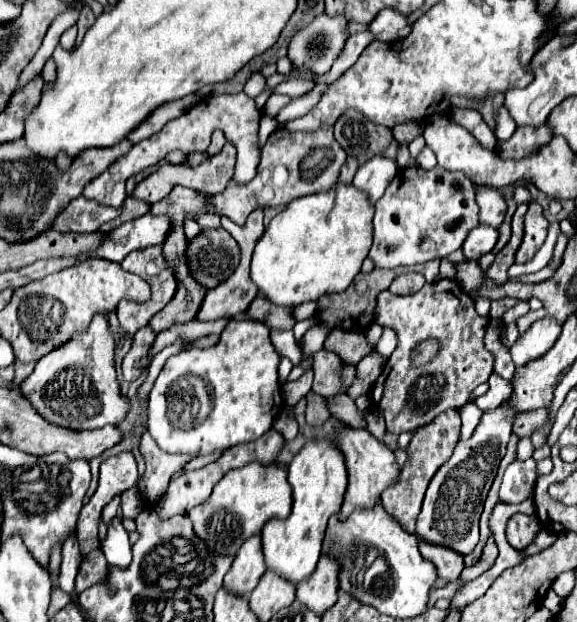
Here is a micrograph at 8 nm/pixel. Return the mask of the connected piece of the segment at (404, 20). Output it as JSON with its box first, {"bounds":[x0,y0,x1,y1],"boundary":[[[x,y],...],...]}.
{"bounds":[370,9,412,43],"boundary":[[[384,9],[380,15],[370,23],[370,31],[376,35],[376,39],[382,39],[386,43],[394,43],[398,39],[404,39],[412,31],[412,23],[406,15]]]}

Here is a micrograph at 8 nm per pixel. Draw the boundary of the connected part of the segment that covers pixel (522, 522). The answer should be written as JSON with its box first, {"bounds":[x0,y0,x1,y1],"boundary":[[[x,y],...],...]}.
{"bounds":[506,513,542,551],"boundary":[[[520,513],[508,521],[506,537],[508,537],[508,543],[516,551],[524,551],[534,541],[534,537],[540,533],[540,529],[542,529],[540,521],[534,515],[522,515]]]}

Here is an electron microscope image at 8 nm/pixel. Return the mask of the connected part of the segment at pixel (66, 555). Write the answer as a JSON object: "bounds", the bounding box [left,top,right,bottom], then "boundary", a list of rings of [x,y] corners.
{"bounds":[60,531,82,603],"boundary":[[[72,531],[68,541],[64,541],[62,565],[60,565],[60,587],[62,587],[62,591],[66,591],[70,595],[72,603],[78,601],[78,593],[74,589],[74,579],[76,579],[80,563],[82,563],[82,555],[78,551],[77,537],[74,535],[74,531]]]}

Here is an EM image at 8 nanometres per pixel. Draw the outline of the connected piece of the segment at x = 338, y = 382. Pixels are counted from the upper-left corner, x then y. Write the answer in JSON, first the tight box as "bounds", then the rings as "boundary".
{"bounds":[312,349,356,397],"boundary":[[[324,349],[312,355],[312,371],[314,371],[312,391],[322,397],[342,393],[342,387],[352,385],[356,377],[356,367],[344,367],[344,371],[340,371],[340,361],[336,359],[336,355]]]}

